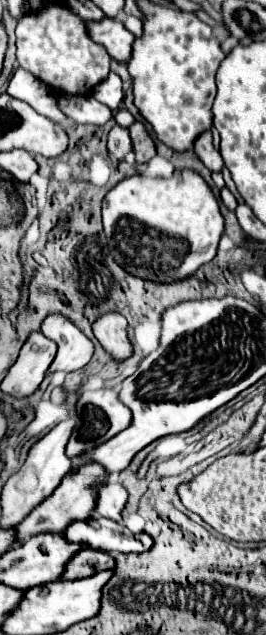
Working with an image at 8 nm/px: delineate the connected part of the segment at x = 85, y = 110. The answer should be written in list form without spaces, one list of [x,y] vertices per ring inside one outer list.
[[[86,96],[86,98],[58,98],[58,106],[68,118],[72,118],[78,124],[104,126],[112,118],[112,112],[106,110],[106,106],[102,106],[92,96]]]

